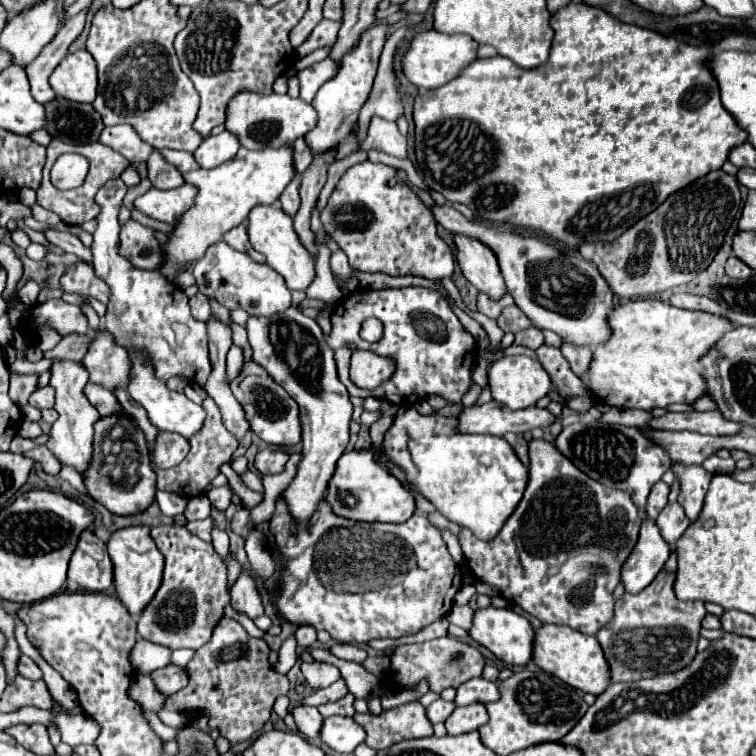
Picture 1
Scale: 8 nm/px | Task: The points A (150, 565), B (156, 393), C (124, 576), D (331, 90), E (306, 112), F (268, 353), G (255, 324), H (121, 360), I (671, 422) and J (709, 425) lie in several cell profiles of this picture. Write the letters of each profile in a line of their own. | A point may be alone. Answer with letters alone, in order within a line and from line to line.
A C
B
D
E
F G
H
I J

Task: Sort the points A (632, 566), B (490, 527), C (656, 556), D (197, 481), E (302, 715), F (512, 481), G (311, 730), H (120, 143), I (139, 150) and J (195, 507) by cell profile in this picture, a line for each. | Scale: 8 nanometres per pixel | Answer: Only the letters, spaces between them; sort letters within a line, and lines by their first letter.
A C
B F
D
E G
H I
J

